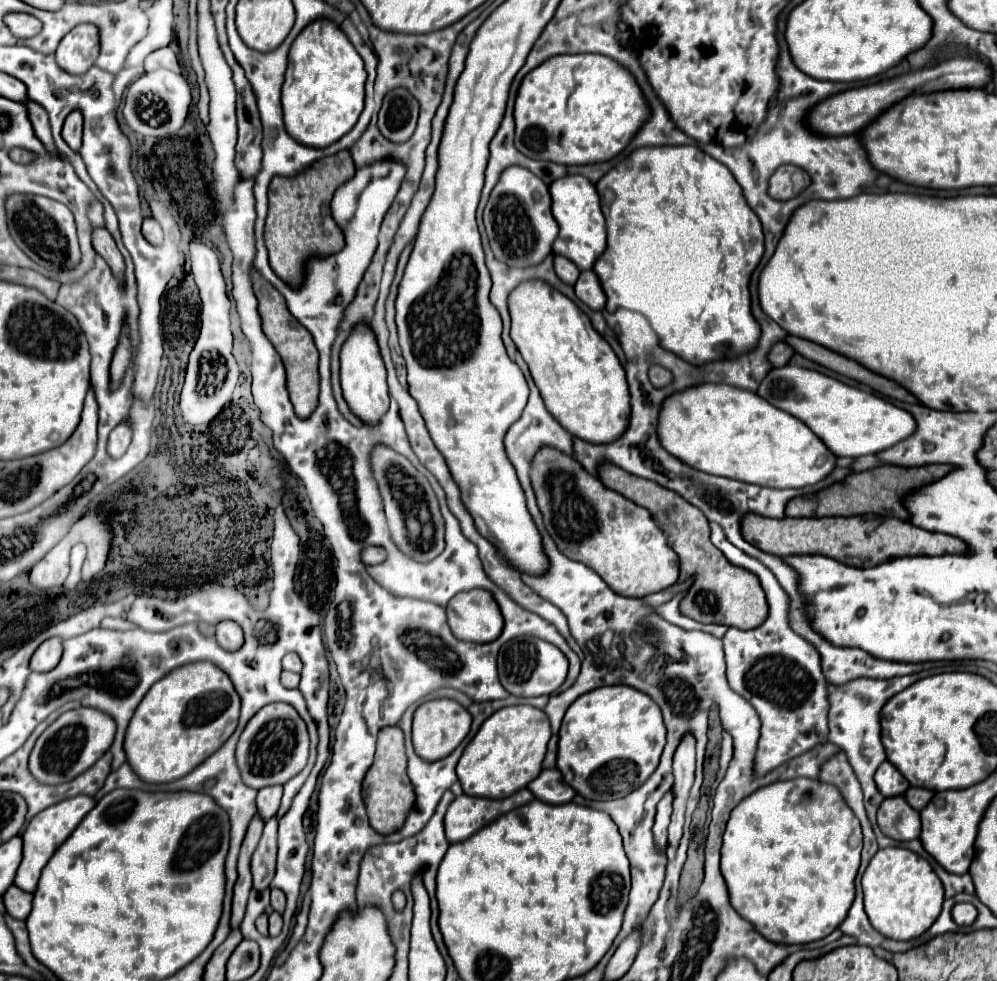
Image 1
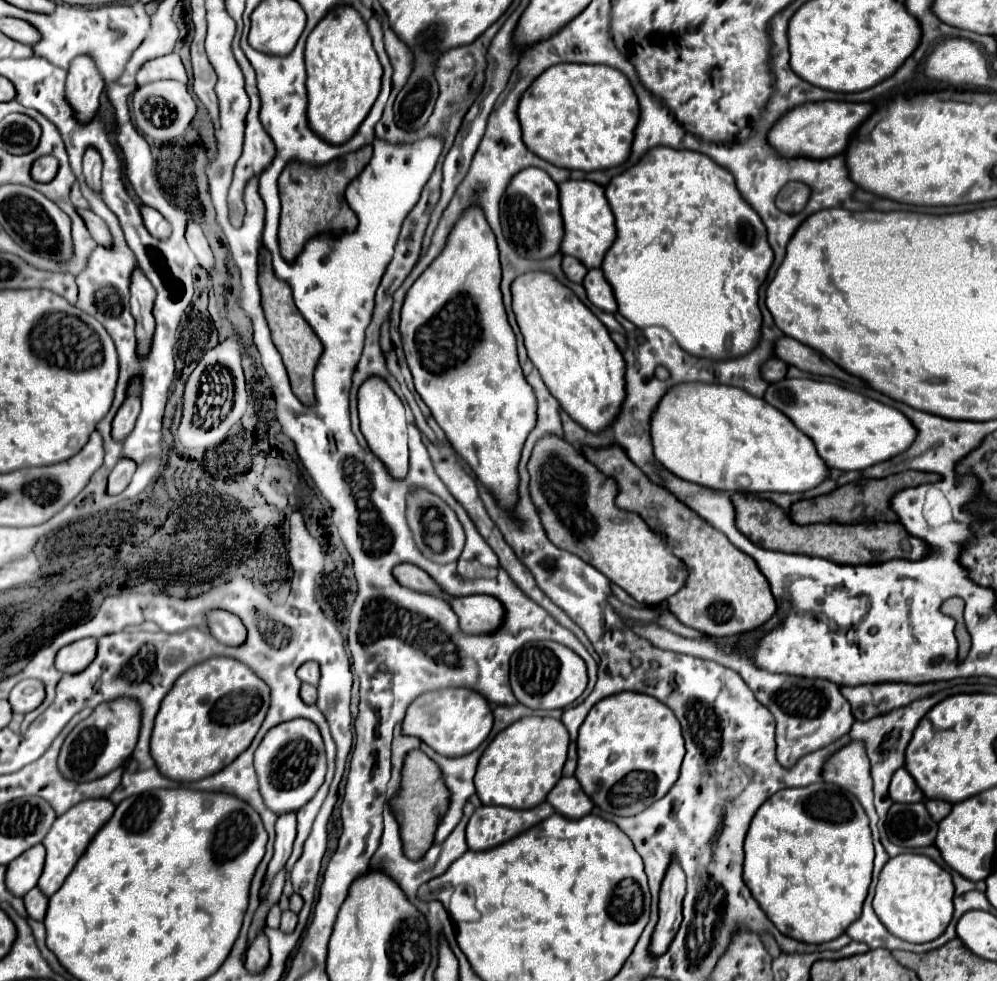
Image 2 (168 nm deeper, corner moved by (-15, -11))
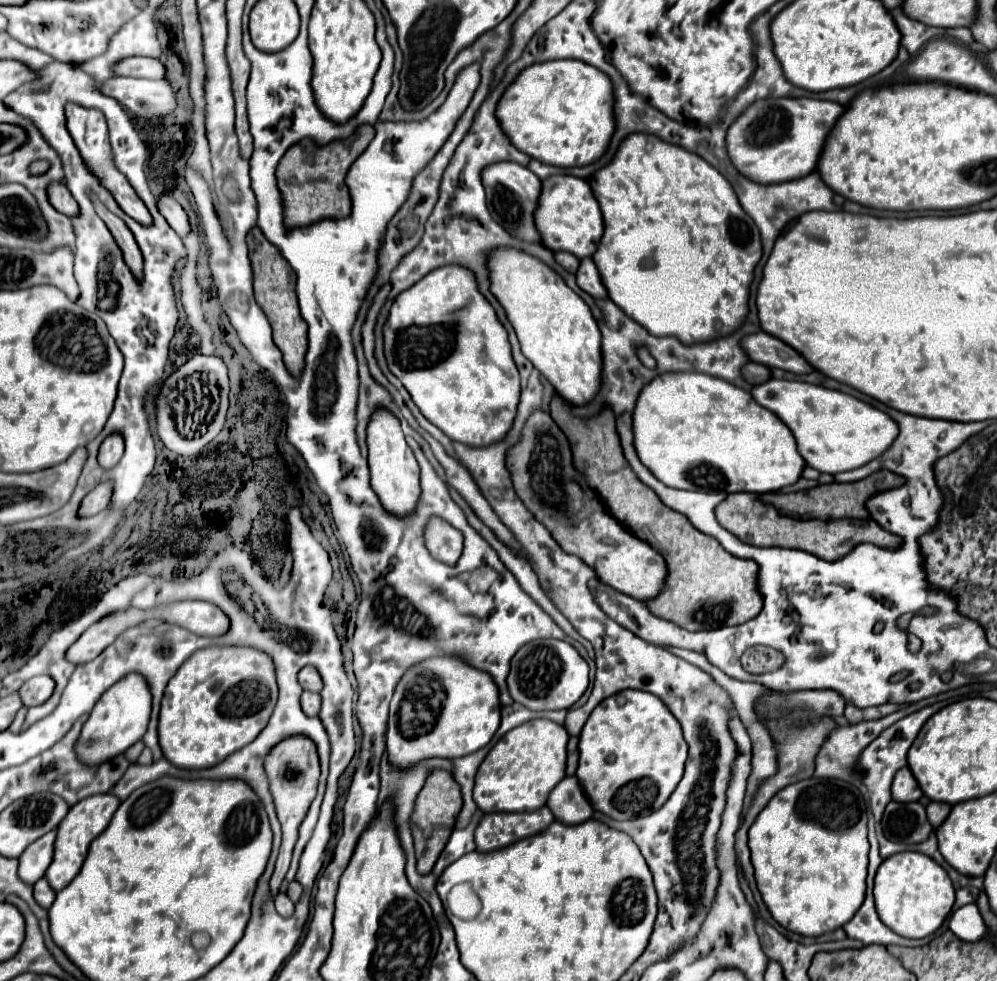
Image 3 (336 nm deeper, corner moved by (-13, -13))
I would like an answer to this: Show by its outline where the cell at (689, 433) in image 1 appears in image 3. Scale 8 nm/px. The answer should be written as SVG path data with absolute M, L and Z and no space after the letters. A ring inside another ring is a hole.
M665 372L665 374L659 374L657 378L653 378L653 382L649 382L641 390L641 394L637 396L637 402L635 402L635 410L633 410L633 442L635 442L635 450L637 450L637 456L641 458L643 466L649 466L651 474L657 480L665 482L665 486L683 488L683 490L705 490L705 492L725 492L725 494L731 494L731 492L753 492L753 494L777 492L783 486L797 482L801 476L801 470L805 468L805 462L799 458L797 444L795 444L791 430L783 422L779 422L779 418L773 412L759 406L751 398L751 394L745 392L743 388L737 388L725 380L719 380L719 378L713 378L707 374L697 374L697 372Z

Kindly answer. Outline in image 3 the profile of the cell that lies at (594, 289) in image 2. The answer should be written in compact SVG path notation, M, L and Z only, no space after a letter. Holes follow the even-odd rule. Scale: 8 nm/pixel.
M583 258L581 266L577 270L577 286L591 294L593 298L607 298L607 290L599 278L597 266L591 258Z

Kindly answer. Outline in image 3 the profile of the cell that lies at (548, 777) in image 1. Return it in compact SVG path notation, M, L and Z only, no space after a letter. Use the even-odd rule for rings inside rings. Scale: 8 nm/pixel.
M565 776L549 794L549 810L563 824L581 824L593 816L593 808L585 798L575 776Z

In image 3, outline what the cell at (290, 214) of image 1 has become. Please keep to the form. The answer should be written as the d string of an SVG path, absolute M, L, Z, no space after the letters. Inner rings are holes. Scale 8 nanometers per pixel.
M363 124L345 140L315 146L313 140L305 138L287 150L277 166L277 184L283 194L287 226L309 226L323 218L347 218L351 214L351 198L345 186L345 176L349 166L369 146L373 136L375 128L371 124Z

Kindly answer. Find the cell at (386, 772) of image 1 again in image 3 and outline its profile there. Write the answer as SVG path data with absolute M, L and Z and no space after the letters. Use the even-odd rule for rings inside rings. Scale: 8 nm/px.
M437 770L433 772L423 790L419 792L417 804L415 804L415 812L411 816L411 830L413 830L413 838L415 838L415 852L417 852L417 872L419 874L429 874L439 858L439 854L443 852L449 834L455 828L455 818L459 814L463 806L461 800L461 788L459 784L453 780L451 774L447 774L445 770Z

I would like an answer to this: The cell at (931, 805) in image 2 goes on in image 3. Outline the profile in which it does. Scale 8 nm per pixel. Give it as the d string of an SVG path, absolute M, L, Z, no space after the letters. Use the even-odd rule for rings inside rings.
M929 802L927 804L927 818L933 828L941 826L941 822L949 816L949 812L951 812L951 804L947 804L947 802Z

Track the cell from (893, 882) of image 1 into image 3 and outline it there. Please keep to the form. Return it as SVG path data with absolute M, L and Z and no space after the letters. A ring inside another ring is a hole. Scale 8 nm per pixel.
M897 852L881 862L875 874L875 906L881 920L899 936L925 938L933 934L949 916L955 890L947 872L921 852Z

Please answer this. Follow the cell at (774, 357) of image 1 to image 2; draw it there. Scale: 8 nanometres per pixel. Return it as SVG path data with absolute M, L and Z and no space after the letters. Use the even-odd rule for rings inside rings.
M771 358L771 360L767 360L765 364L763 364L763 368L761 368L761 372L763 372L763 378L767 380L767 382L779 382L779 380L783 380L785 376L787 376L787 364L783 364L779 358Z

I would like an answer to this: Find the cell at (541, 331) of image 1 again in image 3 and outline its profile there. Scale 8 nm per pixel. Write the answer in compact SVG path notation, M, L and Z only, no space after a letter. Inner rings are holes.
M511 246L489 254L489 280L489 290L505 308L525 358L567 402L573 406L591 402L601 382L601 332L583 298L545 262Z

